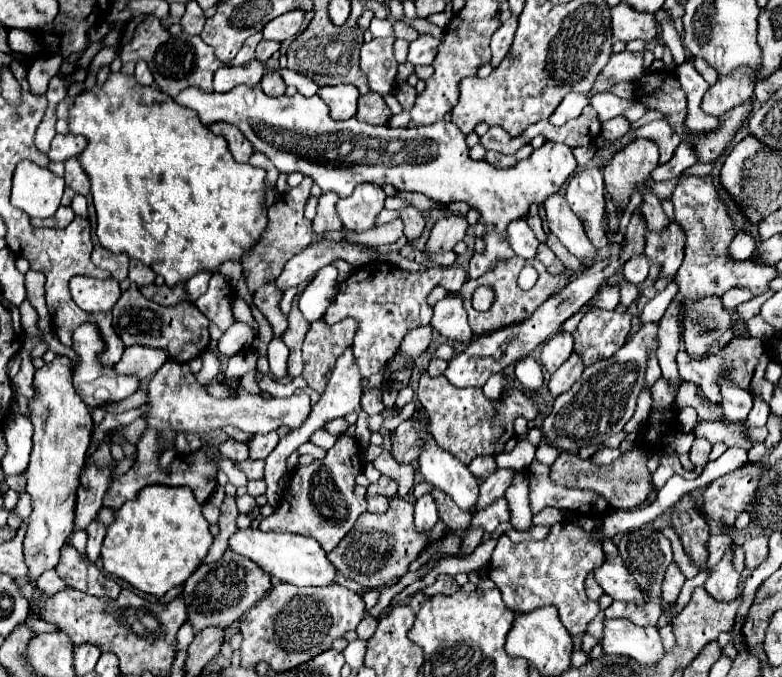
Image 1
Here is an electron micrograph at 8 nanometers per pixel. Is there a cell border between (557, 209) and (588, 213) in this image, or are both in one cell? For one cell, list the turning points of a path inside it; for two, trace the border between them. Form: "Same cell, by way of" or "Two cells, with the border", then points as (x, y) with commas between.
Two cells, with the border (565, 196), (573, 213), (582, 221), (585, 233), (588, 234), (588, 238), (593, 242), (594, 248), (598, 250)

